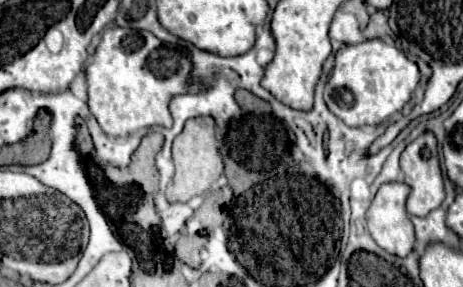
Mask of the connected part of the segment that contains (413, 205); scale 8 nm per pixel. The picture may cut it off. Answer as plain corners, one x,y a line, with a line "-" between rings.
423,133
421,137
417,137
413,143
409,143
405,147
405,151
401,153
401,169
405,173
405,183
411,187
411,193
407,197
409,215
425,217
443,203
443,199
445,199
443,177
441,177
441,169
439,169
437,141
435,141
433,133

